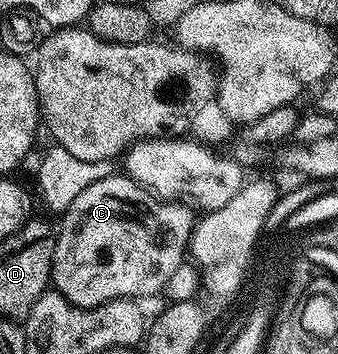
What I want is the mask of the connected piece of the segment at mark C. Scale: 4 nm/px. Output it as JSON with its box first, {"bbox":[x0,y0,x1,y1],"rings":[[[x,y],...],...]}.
{"bbox":[51,173,194,307],"rings":[[[115,173],[103,179],[95,181],[92,185],[86,186],[86,189],[79,193],[78,197],[71,201],[69,207],[62,213],[64,219],[58,223],[58,234],[56,236],[56,248],[54,249],[54,257],[52,258],[52,281],[51,286],[62,293],[62,297],[66,297],[66,301],[70,301],[79,307],[97,307],[111,299],[134,299],[143,300],[143,295],[157,295],[163,292],[166,281],[170,275],[185,262],[188,240],[192,237],[192,229],[194,226],[194,211],[191,207],[185,207],[182,203],[169,203],[165,200],[158,199],[151,195],[144,187],[138,186],[129,175],[123,173]]]}

